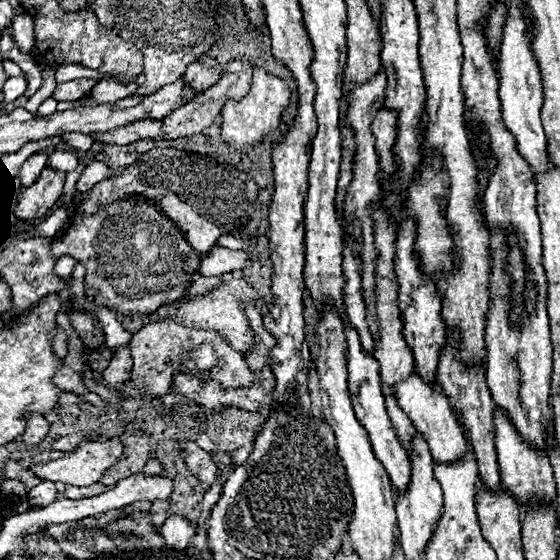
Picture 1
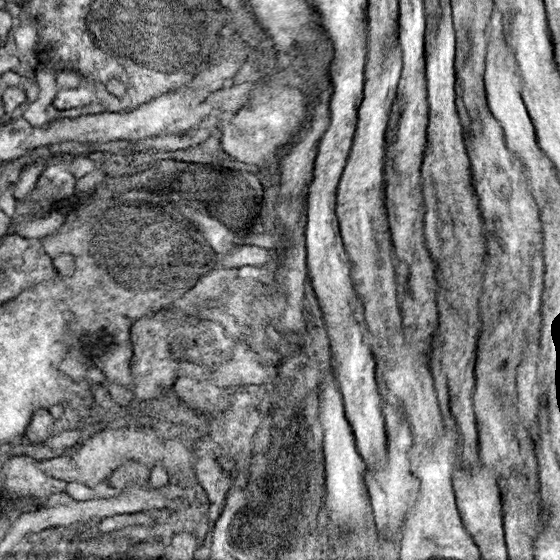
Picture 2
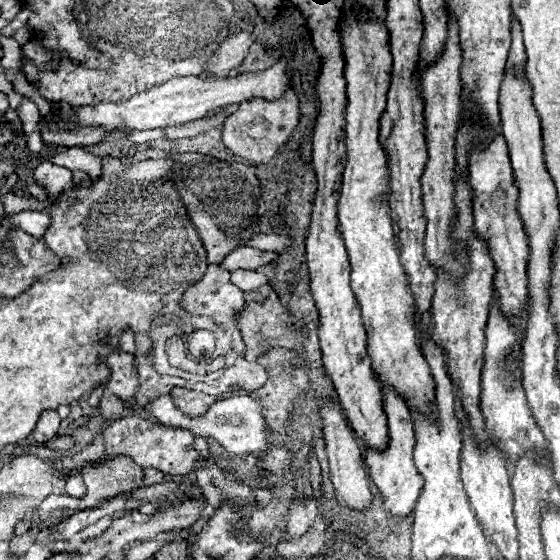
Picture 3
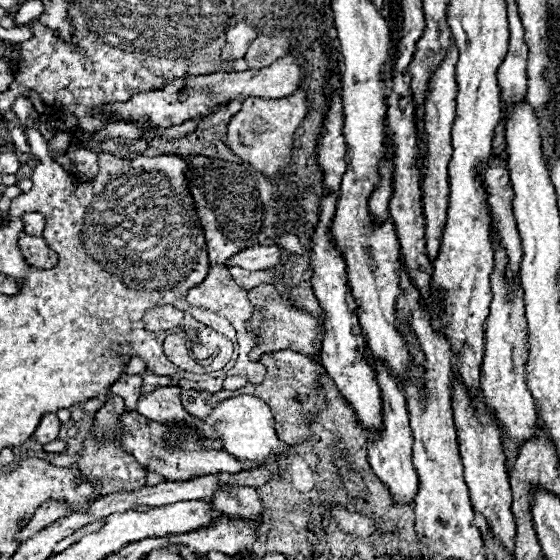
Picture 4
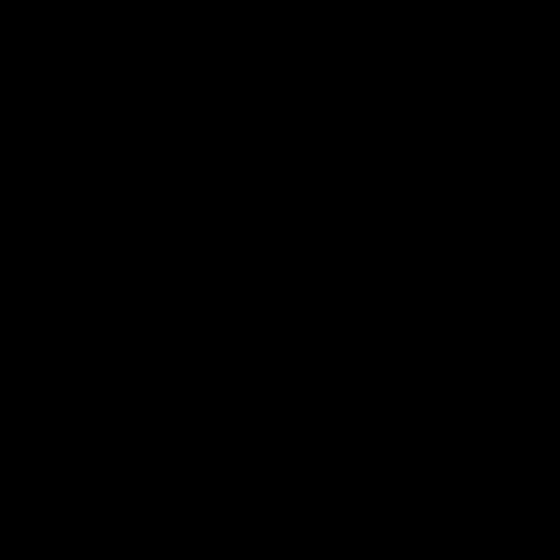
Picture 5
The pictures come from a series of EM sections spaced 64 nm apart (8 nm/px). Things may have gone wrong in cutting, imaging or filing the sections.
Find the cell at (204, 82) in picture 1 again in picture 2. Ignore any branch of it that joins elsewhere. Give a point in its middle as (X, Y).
(206, 83)

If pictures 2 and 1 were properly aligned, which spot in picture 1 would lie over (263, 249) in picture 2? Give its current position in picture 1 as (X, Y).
(257, 255)

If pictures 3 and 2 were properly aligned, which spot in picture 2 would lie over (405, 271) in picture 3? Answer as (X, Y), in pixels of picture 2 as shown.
(404, 262)

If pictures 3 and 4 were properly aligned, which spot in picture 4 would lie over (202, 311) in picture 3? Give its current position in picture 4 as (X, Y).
(202, 311)

